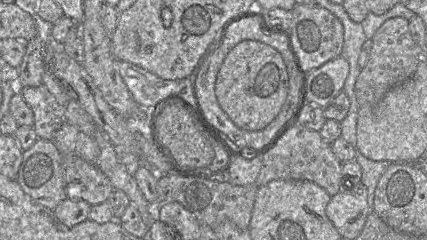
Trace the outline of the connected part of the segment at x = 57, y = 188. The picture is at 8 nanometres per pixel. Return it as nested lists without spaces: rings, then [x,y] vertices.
[[[38,138],[34,145],[23,152],[22,164],[16,181],[22,190],[36,204],[53,210],[67,198],[64,188],[64,160],[61,153],[51,140]]]

